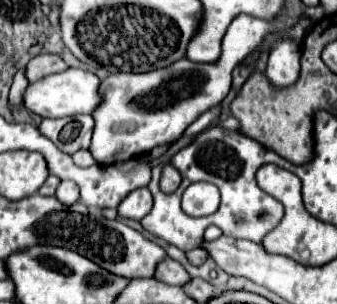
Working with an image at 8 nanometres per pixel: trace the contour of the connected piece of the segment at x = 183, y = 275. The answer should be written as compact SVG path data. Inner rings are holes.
M165 258L159 262L159 268L155 270L155 278L163 280L167 284L175 284L175 286L183 286L189 280L189 274L185 272L185 268L173 260L173 258Z

